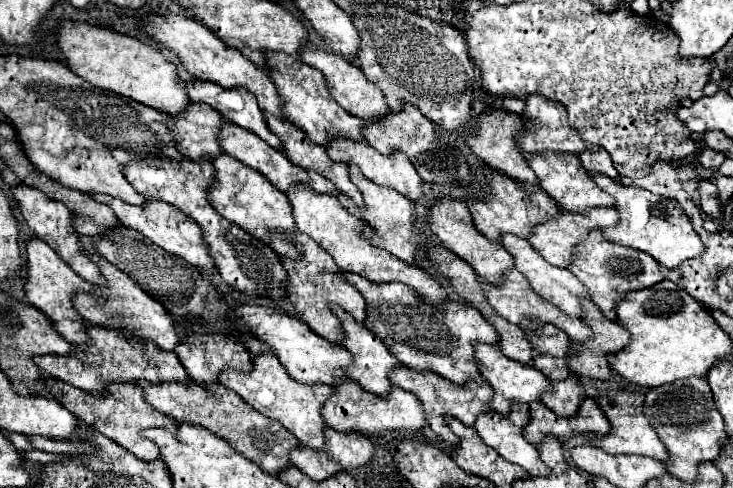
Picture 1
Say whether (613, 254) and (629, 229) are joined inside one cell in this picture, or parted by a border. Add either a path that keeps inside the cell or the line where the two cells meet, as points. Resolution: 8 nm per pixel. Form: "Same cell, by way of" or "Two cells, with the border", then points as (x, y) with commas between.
Two cells, with the border (600, 229), (602, 236), (605, 236), (606, 240), (646, 252), (665, 271)

